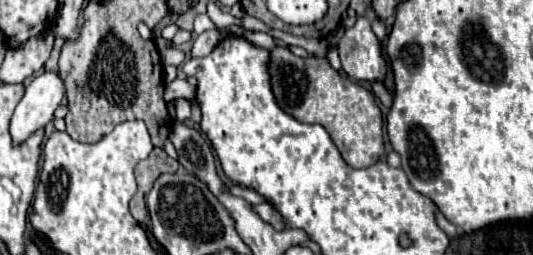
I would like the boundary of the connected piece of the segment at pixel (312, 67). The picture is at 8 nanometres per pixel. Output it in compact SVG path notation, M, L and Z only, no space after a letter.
M272 49L272 89L278 105L302 123L322 125L336 143L342 159L354 167L364 169L374 165L384 155L382 113L368 89L354 83L340 71L332 69L322 57L296 57L290 49Z

